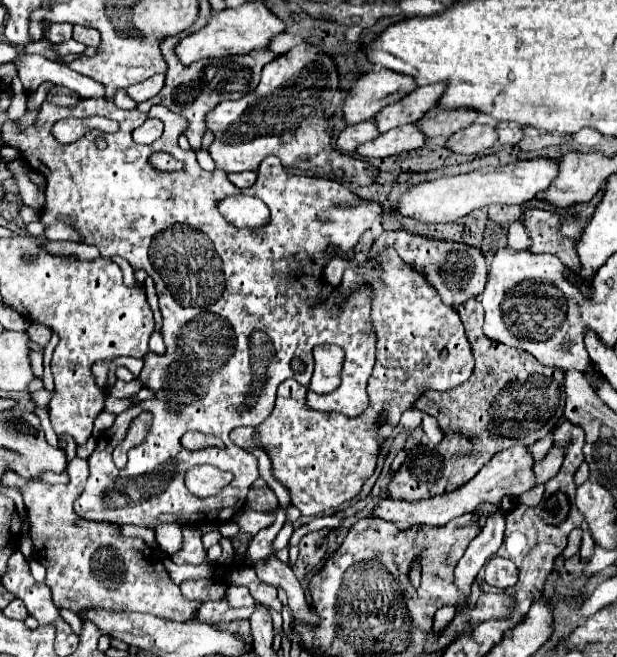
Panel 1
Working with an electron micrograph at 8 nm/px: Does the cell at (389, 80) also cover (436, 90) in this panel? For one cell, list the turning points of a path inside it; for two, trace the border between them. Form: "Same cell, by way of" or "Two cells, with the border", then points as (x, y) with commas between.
Two cells, with the border (373, 119), (382, 109), (397, 103), (402, 97), (415, 91), (419, 86)

